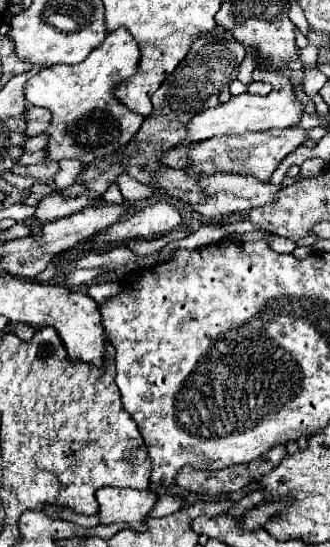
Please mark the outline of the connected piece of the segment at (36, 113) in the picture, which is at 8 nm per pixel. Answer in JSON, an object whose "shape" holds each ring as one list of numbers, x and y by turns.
{"shape":[[30,107,28,109,28,137,36,137,40,133,46,133,48,123,52,121,52,113,48,113,48,109,40,109,40,107]]}

